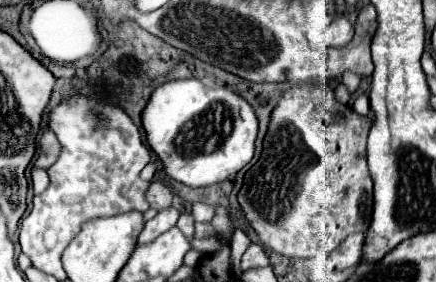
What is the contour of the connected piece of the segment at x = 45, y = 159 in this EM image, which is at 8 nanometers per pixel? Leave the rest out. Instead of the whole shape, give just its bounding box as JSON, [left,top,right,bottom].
[35,127,59,169]

